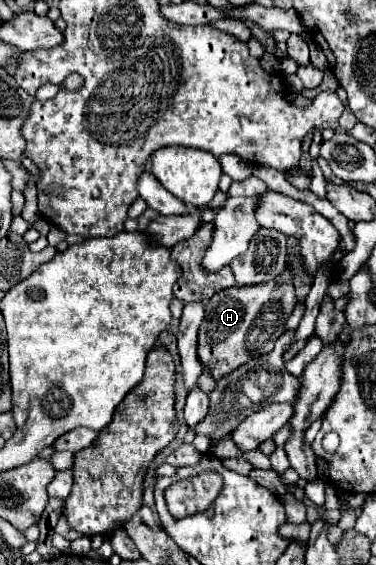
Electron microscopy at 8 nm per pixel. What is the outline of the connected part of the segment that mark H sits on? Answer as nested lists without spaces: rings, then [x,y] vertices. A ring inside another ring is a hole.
[[[285,269],[279,279],[261,285],[229,287],[205,303],[205,319],[197,335],[197,355],[203,367],[211,367],[213,379],[223,379],[259,351],[271,351],[277,335],[283,333],[285,321],[297,305],[291,273]],[[247,335],[247,345],[245,345]]]

